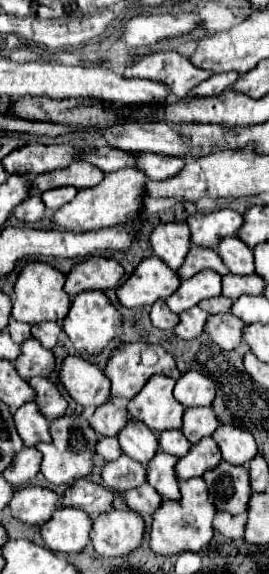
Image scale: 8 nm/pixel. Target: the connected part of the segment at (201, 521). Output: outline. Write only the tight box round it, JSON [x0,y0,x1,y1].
[148,477,216,555]

